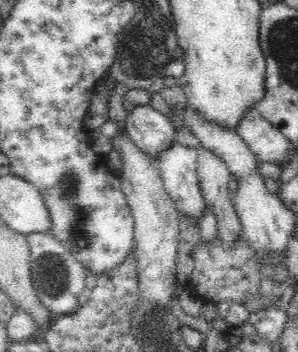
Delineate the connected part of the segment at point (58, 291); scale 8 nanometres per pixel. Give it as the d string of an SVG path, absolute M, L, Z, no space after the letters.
M34 232L25 235L28 243L33 290L42 305L54 316L71 314L80 305L78 297L85 288L86 270L81 262L49 233Z

